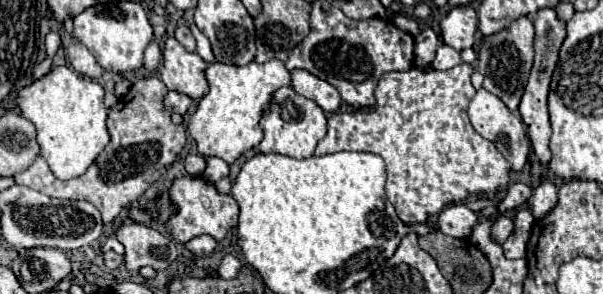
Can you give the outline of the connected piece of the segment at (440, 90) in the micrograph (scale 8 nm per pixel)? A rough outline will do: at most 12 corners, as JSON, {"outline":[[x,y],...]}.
{"outline":[[473,67],[385,73],[315,155],[387,165],[399,219],[507,187],[467,117]]}

